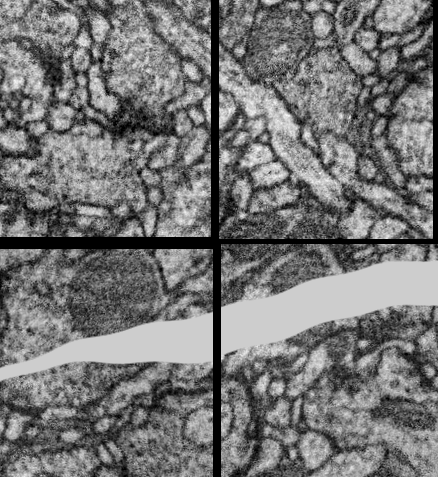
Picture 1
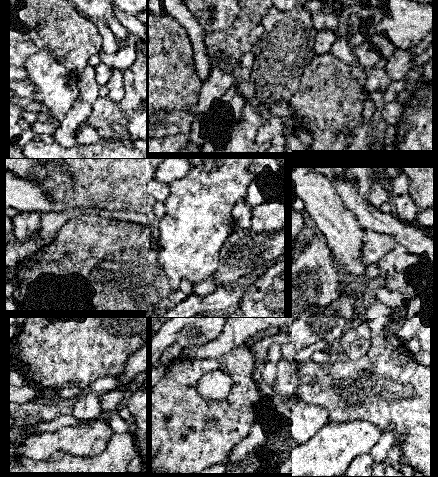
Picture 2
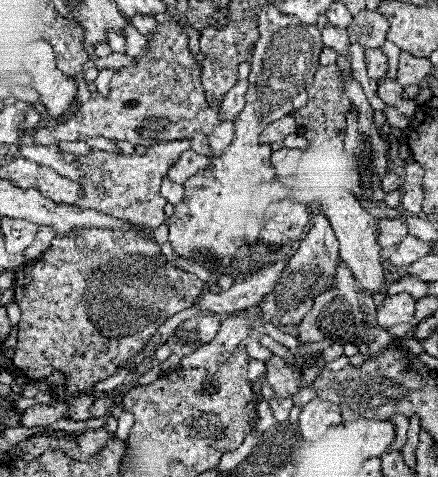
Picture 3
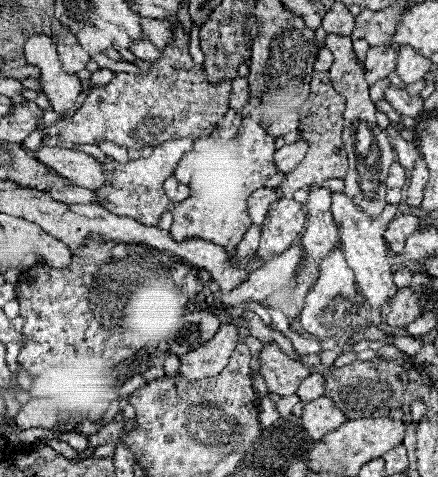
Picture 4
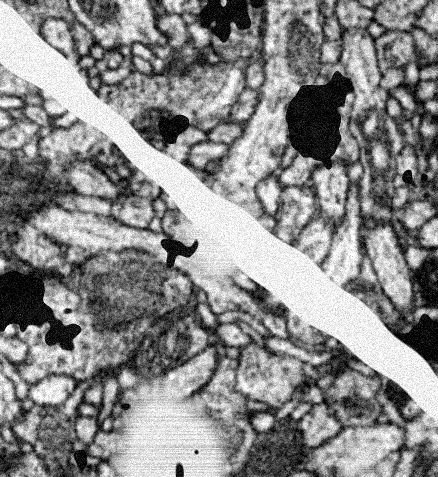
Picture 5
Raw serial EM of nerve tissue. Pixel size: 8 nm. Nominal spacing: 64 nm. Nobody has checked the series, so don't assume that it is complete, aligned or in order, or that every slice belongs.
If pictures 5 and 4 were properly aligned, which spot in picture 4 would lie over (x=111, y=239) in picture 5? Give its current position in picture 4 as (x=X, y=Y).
(x=116, y=234)

